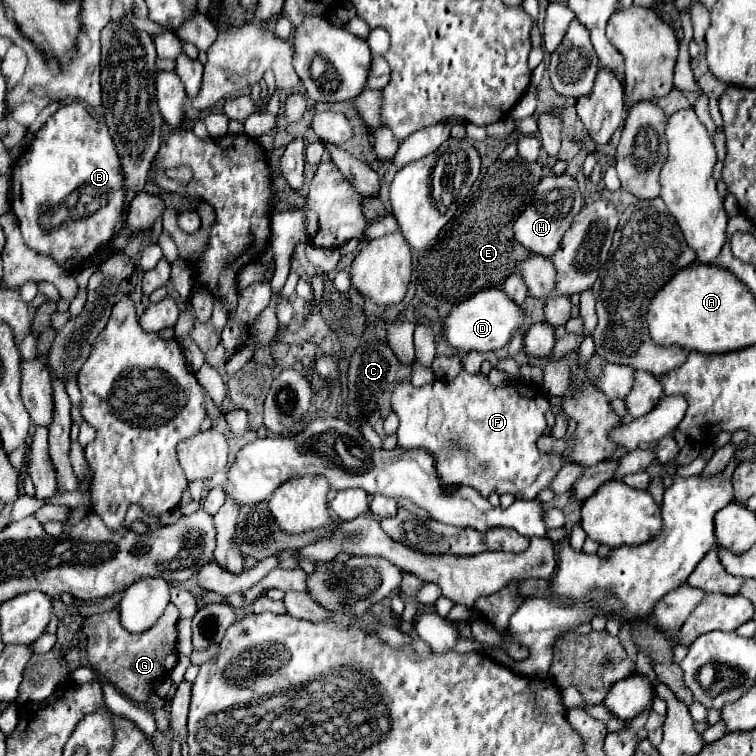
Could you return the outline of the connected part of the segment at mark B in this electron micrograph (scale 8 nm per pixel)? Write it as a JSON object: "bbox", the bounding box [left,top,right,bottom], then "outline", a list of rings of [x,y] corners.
{"bbox":[12,102,124,272],"outline":[[[72,102],[68,106],[60,106],[58,112],[52,114],[36,132],[28,150],[16,160],[12,174],[12,212],[20,222],[26,244],[46,256],[52,256],[68,272],[114,236],[114,226],[118,224],[120,214],[124,214],[120,160],[104,120],[94,120],[82,104]]]}

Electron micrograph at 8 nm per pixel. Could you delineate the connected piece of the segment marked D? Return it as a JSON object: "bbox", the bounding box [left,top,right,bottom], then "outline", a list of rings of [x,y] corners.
{"bbox":[444,288,524,354],"outline":[[[488,288],[452,306],[448,316],[444,318],[444,340],[460,354],[492,352],[504,348],[510,342],[514,332],[520,328],[522,320],[524,320],[522,310],[504,294],[504,290]]]}

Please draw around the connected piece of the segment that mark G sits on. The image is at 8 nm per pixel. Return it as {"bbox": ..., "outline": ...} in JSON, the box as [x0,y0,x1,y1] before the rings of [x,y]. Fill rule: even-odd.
{"bbox":[84,604,180,704],"outline":[[[168,604],[164,614],[146,632],[128,632],[120,624],[120,610],[104,614],[92,614],[84,620],[84,632],[88,636],[88,660],[96,672],[106,676],[126,696],[136,702],[148,704],[156,696],[158,684],[172,672],[178,662],[178,618],[180,610],[176,604]]]}

